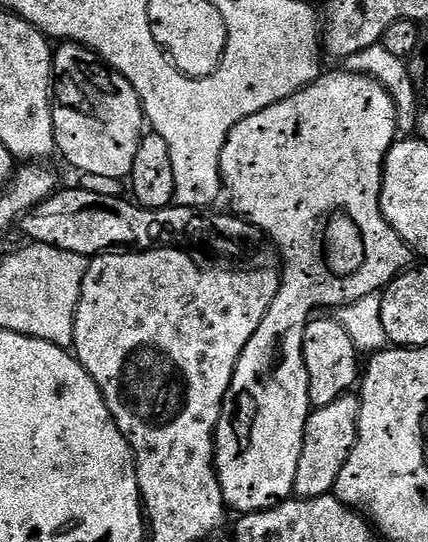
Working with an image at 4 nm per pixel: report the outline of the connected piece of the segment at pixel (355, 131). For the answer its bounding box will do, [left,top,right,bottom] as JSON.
[214,70,412,514]

